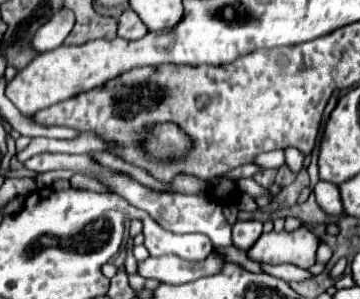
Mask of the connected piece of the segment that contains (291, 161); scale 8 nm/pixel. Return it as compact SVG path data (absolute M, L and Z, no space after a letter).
M293 147L285 149L285 163L293 173L299 173L303 167L303 155L299 151L295 151Z

